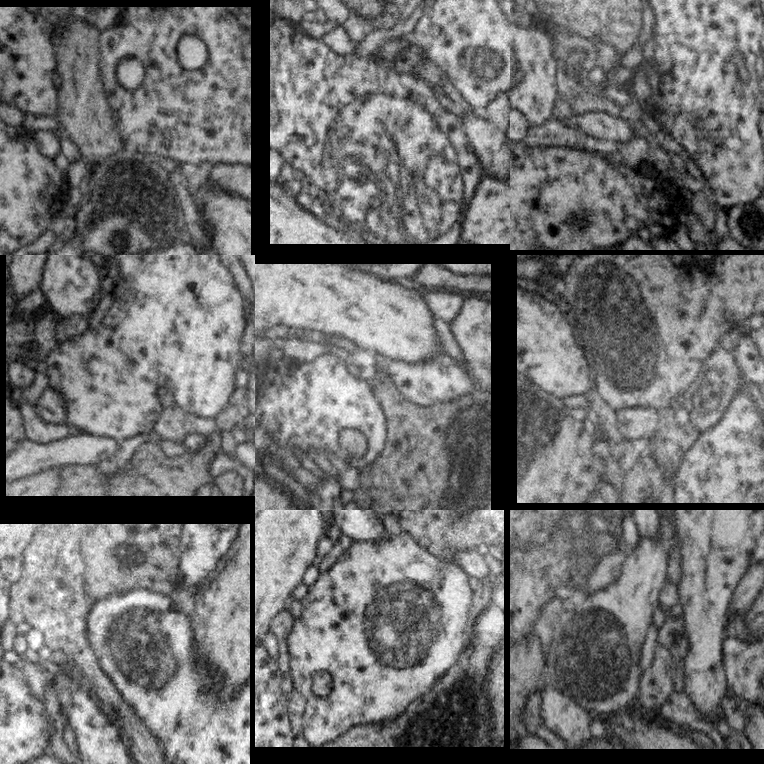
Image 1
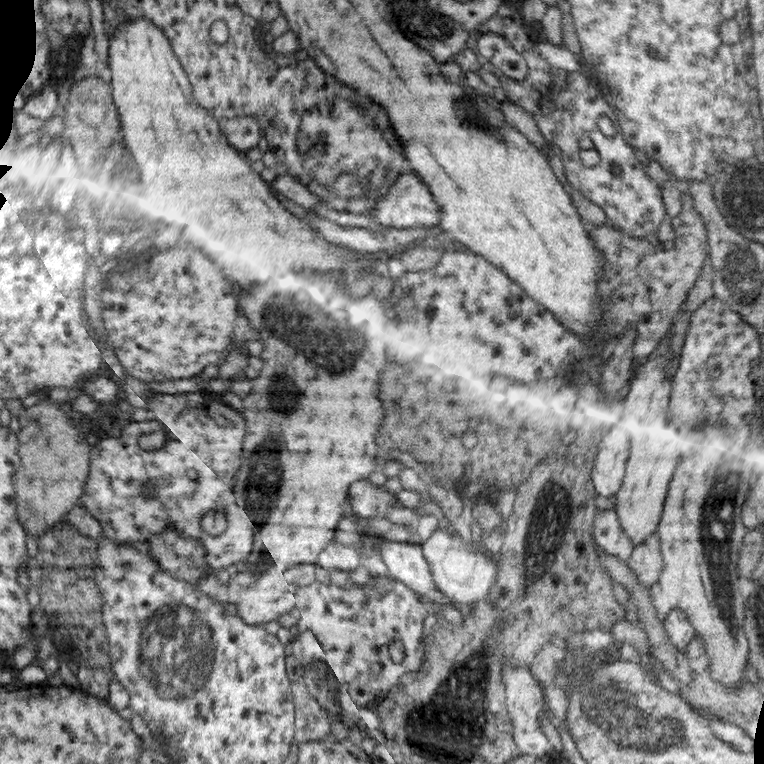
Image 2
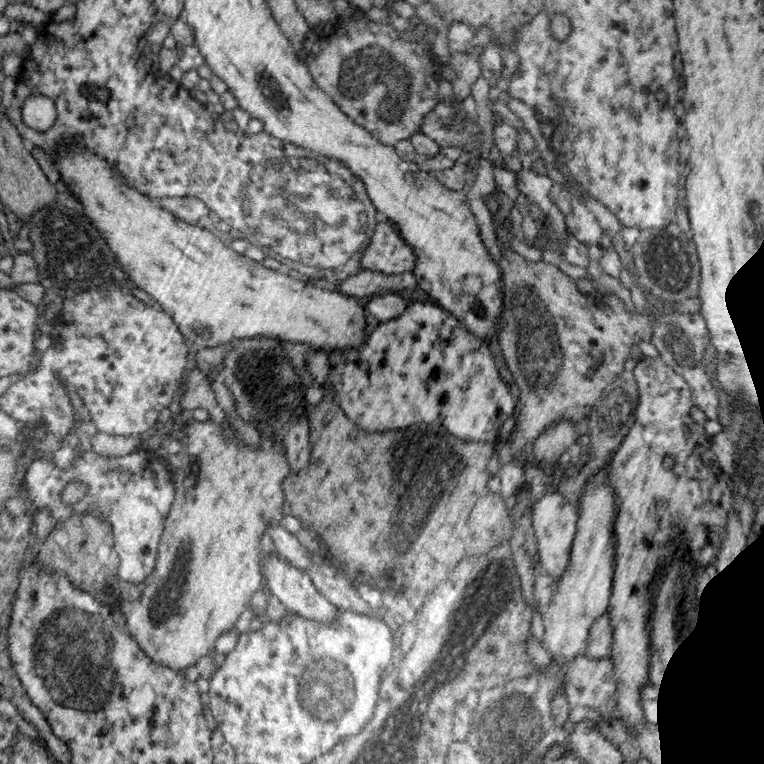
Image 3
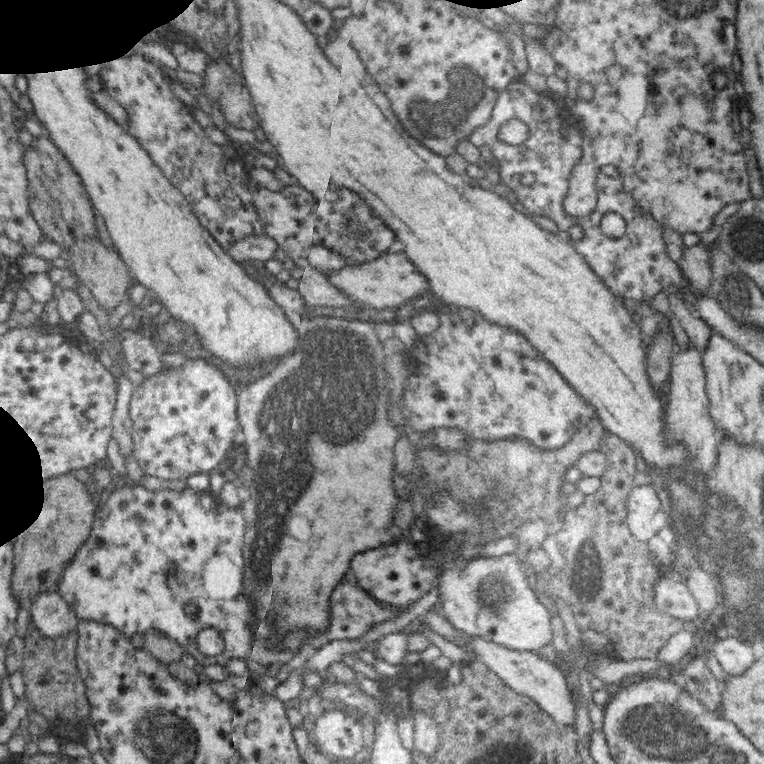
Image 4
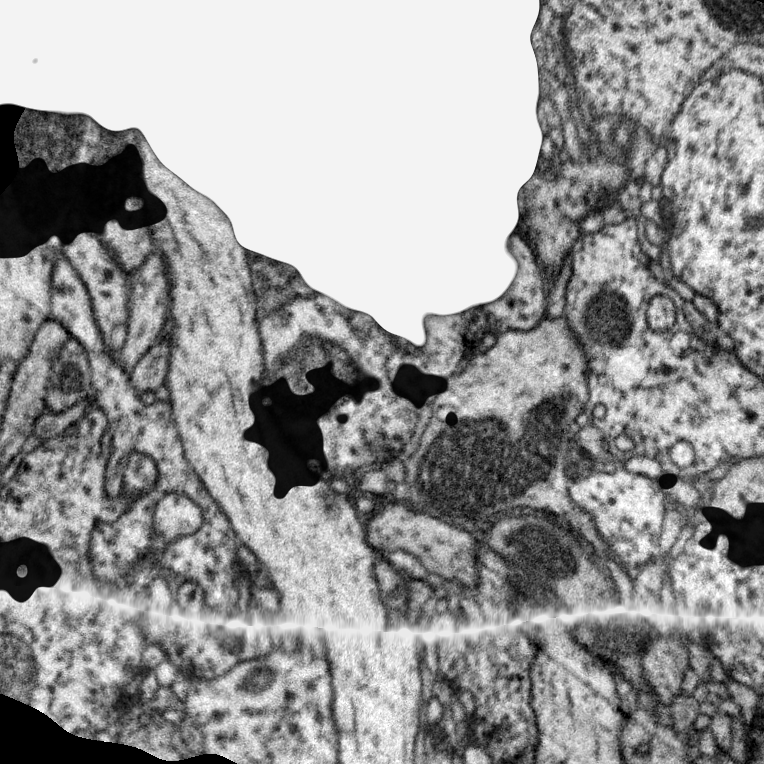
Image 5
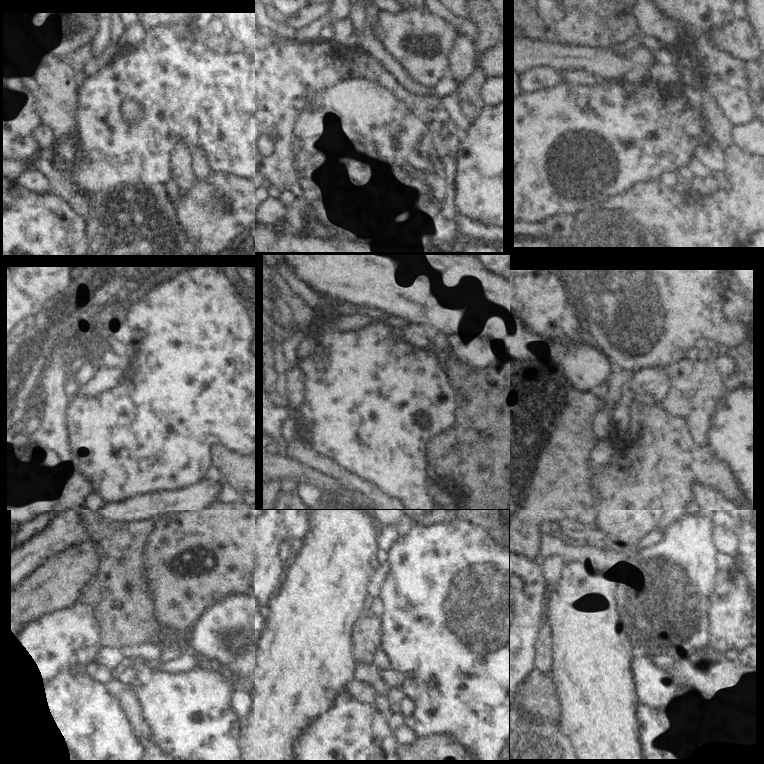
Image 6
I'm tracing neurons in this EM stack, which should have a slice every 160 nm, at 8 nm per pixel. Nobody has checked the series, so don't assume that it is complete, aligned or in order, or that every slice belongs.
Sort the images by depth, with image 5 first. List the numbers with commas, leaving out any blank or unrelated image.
5, 4, 2, 3, 1, 6

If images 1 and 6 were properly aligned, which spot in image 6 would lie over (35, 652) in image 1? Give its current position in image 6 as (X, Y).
(135, 672)

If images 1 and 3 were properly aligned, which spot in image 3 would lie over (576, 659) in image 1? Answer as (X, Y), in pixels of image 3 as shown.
(486, 736)

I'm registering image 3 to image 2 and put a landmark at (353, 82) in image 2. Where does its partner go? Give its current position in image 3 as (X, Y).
(306, 162)

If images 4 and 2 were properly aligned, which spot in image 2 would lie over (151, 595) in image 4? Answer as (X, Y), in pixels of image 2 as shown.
(169, 510)

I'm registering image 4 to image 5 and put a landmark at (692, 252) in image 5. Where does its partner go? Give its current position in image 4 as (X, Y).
(210, 711)

